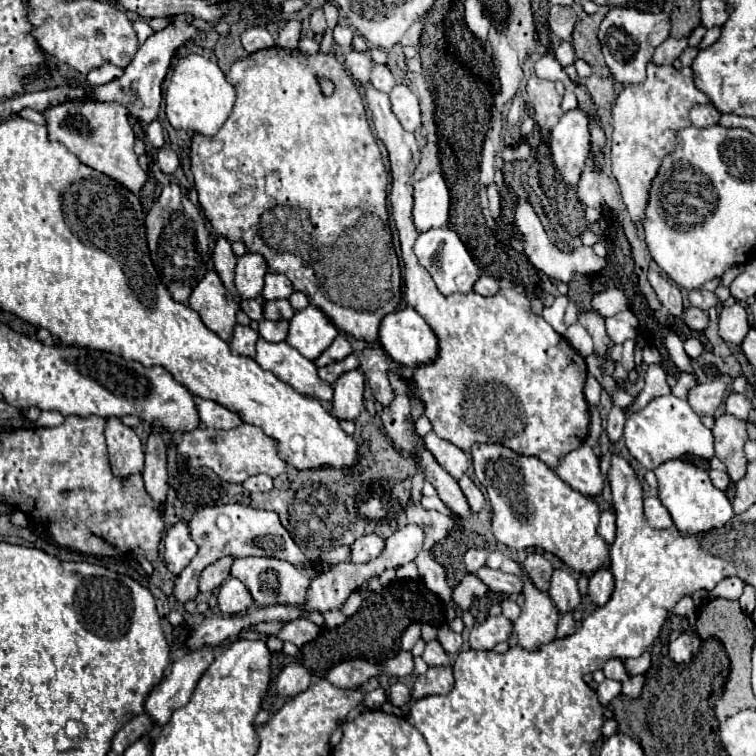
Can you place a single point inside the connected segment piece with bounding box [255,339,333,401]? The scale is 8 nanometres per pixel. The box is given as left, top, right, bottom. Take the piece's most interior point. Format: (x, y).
(282, 360)

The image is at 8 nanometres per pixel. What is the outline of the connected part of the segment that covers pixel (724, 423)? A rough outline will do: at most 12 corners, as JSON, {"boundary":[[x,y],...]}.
{"boundary":[[727,413],[715,419],[715,457],[733,483],[747,473],[745,425]]}

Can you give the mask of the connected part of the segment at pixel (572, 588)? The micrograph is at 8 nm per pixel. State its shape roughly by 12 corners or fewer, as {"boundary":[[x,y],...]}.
{"boundary":[[555,569],[549,597],[561,613],[581,603],[577,581],[569,571]]}

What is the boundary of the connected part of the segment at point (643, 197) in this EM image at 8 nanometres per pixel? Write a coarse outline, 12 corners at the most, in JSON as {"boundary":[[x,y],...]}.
{"boundary":[[649,63],[613,105],[611,171],[635,227],[693,105],[689,67]]}

